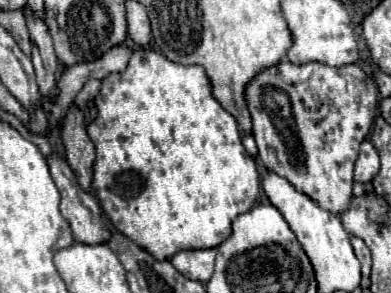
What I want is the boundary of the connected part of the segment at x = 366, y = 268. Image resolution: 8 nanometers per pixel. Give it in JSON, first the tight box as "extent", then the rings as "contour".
{"extent":[350,237,372,277],"contour":[[[350,237],[352,241],[352,247],[354,247],[354,253],[358,257],[358,261],[362,263],[362,273],[364,277],[370,277],[370,265],[372,265],[372,259],[370,259],[370,249],[364,245],[364,241],[360,241],[358,237]]]}

